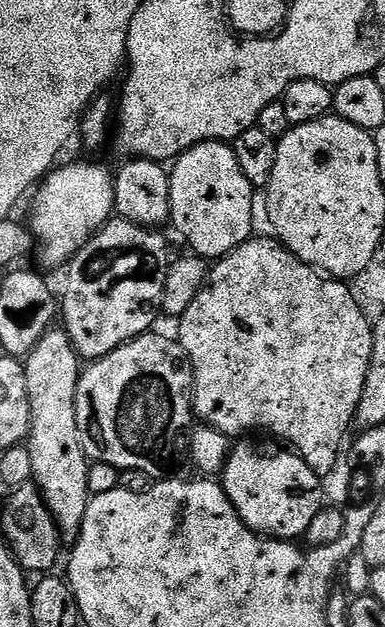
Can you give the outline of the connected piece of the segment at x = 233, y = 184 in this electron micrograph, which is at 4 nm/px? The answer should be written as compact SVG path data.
M206 141L195 145L176 157L169 169L171 179L171 216L170 224L187 240L192 254L204 259L222 259L237 247L252 240L251 228L255 225L255 196L257 190L245 179L245 171L241 171L241 163L237 163L237 155L230 144L221 141Z

